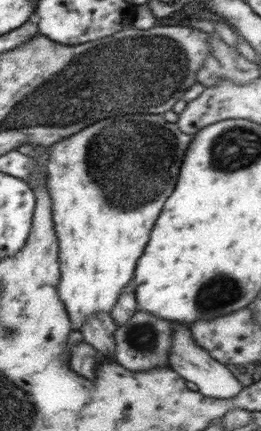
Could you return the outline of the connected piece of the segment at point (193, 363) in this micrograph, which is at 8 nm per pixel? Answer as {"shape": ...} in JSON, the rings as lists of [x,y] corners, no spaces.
{"shape":[[[179,323],[173,324],[173,342],[170,346],[170,354],[168,354],[168,364],[174,369],[184,380],[194,382],[198,386],[198,392],[207,398],[217,400],[235,399],[240,397],[240,392],[245,388],[240,380],[226,367],[225,364],[218,362],[212,358],[208,351],[200,348],[191,336],[189,326]]]}

